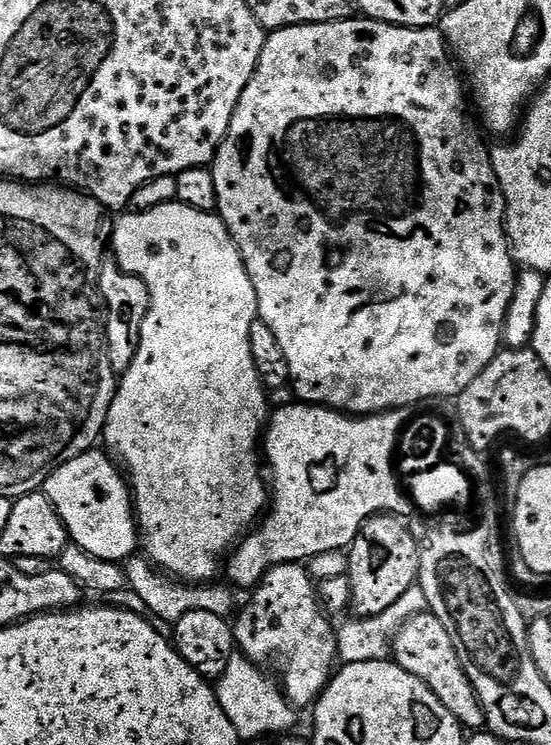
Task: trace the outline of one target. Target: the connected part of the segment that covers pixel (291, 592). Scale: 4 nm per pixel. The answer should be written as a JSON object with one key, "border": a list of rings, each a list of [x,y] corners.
{"border":[[[303,563],[279,564],[260,579],[249,596],[248,605],[234,616],[237,649],[253,664],[273,664],[280,671],[279,683],[293,708],[315,705],[338,664],[337,629],[320,604],[317,581]]]}

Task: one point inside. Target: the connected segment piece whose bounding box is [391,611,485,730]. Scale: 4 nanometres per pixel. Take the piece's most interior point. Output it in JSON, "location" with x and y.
{"location":[422,647]}

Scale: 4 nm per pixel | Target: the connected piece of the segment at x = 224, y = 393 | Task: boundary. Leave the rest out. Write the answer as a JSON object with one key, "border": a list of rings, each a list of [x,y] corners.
{"border":[[[173,202],[171,204],[163,204],[158,206],[154,210],[146,210],[145,212],[133,212],[129,211],[128,216],[124,216],[116,224],[116,229],[111,229],[110,232],[110,252],[114,255],[115,263],[119,264],[120,269],[124,272],[128,272],[132,276],[138,277],[142,282],[146,282],[148,287],[148,313],[144,316],[144,321],[140,327],[140,345],[136,347],[136,353],[134,354],[134,362],[130,362],[130,366],[119,377],[116,385],[116,393],[114,398],[110,402],[110,410],[108,411],[108,417],[104,423],[104,434],[102,437],[103,443],[106,445],[107,451],[111,453],[113,457],[122,465],[123,471],[126,473],[126,479],[130,485],[130,491],[132,493],[132,503],[134,505],[134,515],[138,521],[138,536],[142,541],[142,552],[147,559],[151,560],[161,572],[181,581],[181,582],[212,582],[217,579],[219,572],[222,572],[222,558],[229,555],[230,549],[239,544],[245,536],[249,535],[257,527],[258,521],[265,515],[266,509],[270,504],[270,488],[266,483],[265,473],[262,471],[262,456],[258,451],[258,445],[262,440],[262,433],[265,431],[266,425],[270,419],[270,396],[266,391],[264,383],[260,380],[258,370],[254,366],[254,354],[250,354],[250,326],[258,318],[256,310],[256,295],[254,294],[254,286],[250,282],[250,274],[246,270],[246,266],[242,262],[240,257],[240,251],[238,246],[230,238],[230,234],[226,230],[224,223],[220,221],[219,215],[216,212],[203,212],[202,210],[194,210],[190,206],[179,202]]]}

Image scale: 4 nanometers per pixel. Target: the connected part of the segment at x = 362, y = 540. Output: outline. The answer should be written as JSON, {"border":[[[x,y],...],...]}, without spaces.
{"border":[[[371,516],[348,553],[348,577],[352,591],[351,611],[357,617],[382,614],[420,579],[420,548],[409,525],[399,516]]]}

